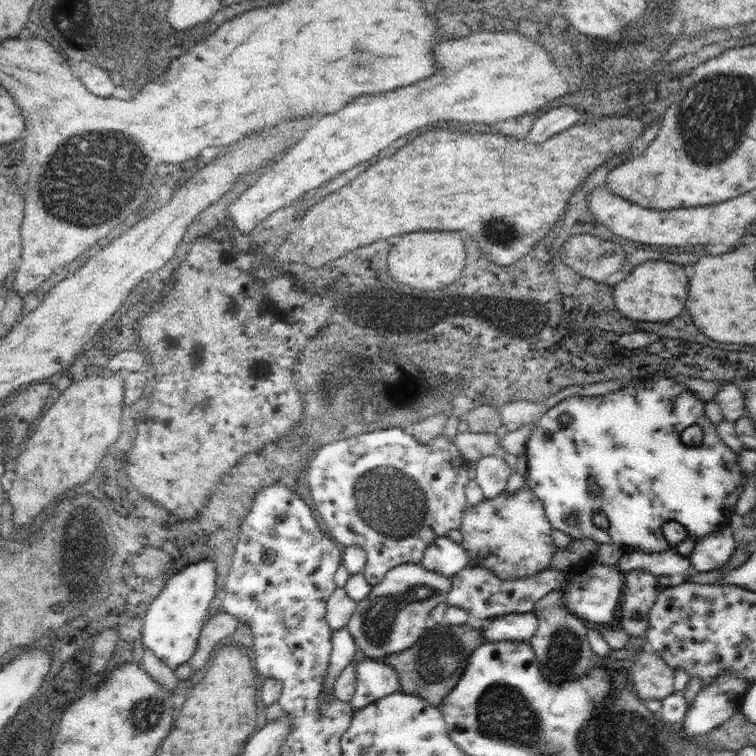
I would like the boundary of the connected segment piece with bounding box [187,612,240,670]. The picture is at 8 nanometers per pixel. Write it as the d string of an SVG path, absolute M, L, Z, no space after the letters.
M226 612L218 613L210 619L206 619L201 636L197 642L197 650L194 656L187 662L194 670L202 668L211 657L215 646L222 640L232 639L239 620Z

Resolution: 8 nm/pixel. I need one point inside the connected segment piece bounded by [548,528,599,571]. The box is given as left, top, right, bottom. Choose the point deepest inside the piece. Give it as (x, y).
(571, 551)

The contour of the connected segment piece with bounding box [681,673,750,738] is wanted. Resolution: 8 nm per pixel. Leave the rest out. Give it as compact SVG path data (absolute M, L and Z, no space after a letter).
M723 673L702 688L681 725L686 735L700 738L736 715L748 686L733 673Z

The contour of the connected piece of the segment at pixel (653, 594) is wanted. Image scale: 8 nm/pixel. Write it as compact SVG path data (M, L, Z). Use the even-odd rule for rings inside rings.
M630 570L624 575L620 604L620 626L628 635L645 637L649 612L662 586L648 570Z

